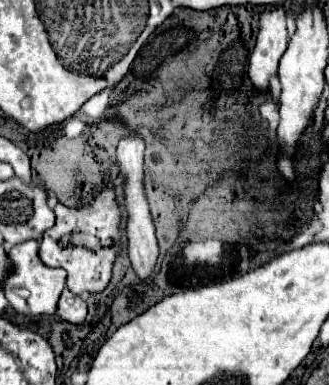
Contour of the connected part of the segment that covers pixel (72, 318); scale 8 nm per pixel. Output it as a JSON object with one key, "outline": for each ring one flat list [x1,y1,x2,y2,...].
{"outline":[[69,289,63,291,63,295,59,297,59,307,57,307,57,315,63,321,69,323,83,323,87,317,87,303,83,297,71,293]]}

